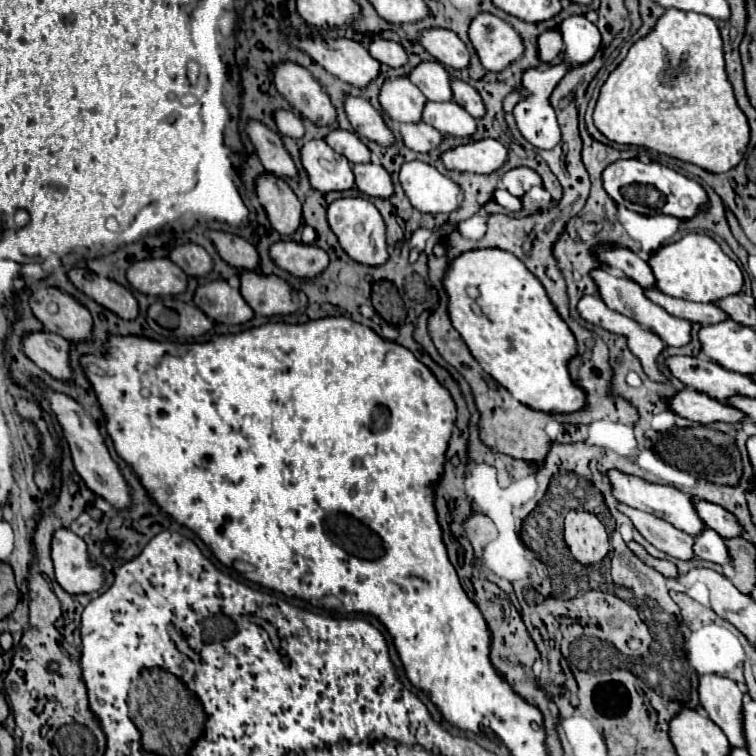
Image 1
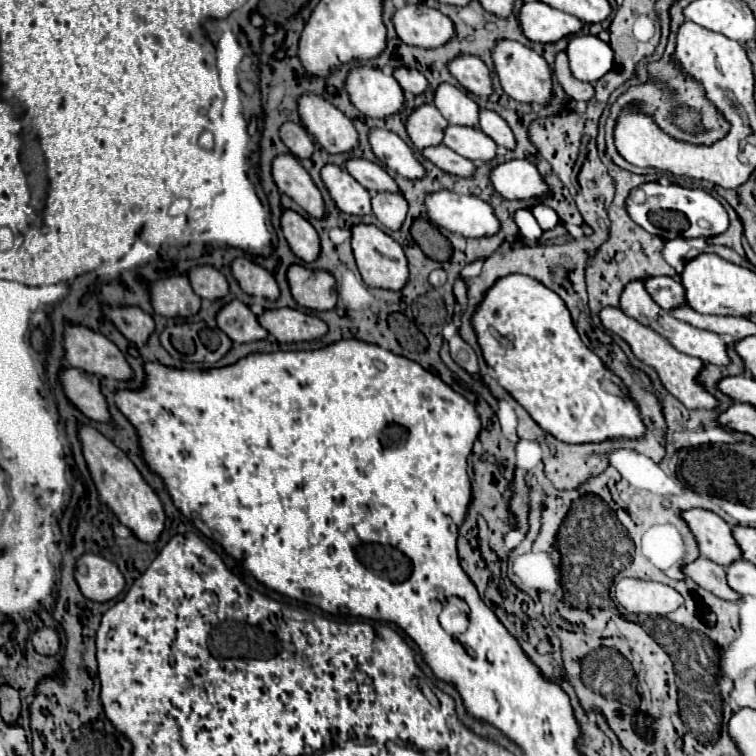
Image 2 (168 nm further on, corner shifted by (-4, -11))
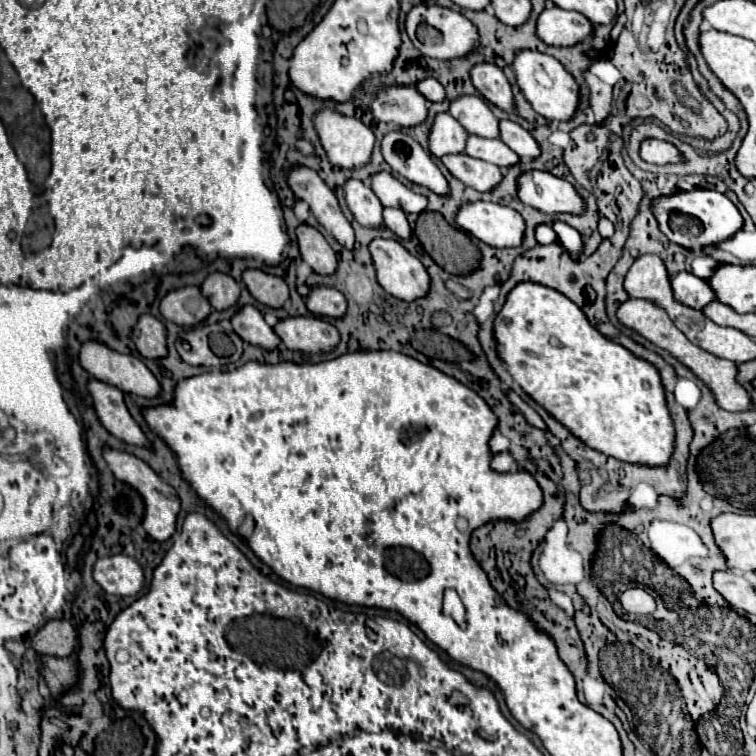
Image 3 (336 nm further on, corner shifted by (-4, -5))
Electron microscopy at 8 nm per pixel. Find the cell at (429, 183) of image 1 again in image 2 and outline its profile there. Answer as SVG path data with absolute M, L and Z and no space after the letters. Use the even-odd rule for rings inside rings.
M437 191L427 195L425 207L431 223L463 237L491 237L501 229L493 207L475 195Z

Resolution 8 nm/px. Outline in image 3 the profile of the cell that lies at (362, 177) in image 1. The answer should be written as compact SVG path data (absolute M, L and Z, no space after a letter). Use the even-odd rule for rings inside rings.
M385 207L383 209L383 223L397 235L403 239L411 237L411 227L407 223L407 217L403 213L403 209L399 207Z

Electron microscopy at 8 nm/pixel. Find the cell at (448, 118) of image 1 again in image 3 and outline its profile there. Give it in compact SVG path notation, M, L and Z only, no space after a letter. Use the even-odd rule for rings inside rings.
M475 135L467 137L465 153L477 159L483 159L487 163L499 165L499 167L509 167L519 161L519 155L511 151L501 139L485 139L485 137L475 137Z

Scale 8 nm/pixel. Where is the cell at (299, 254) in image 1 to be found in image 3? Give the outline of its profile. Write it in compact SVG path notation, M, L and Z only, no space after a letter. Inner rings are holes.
M323 285L311 287L305 305L315 315L327 315L327 317L335 317L335 319L343 317L345 309L347 309L347 301L345 301L343 293L333 287L323 287Z

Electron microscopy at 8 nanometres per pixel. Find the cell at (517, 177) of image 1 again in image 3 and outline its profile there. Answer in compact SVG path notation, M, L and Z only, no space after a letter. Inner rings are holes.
M553 221L551 227L557 233L559 243L571 253L573 259L577 259L581 255L581 233L575 231L571 225L567 225L563 221Z

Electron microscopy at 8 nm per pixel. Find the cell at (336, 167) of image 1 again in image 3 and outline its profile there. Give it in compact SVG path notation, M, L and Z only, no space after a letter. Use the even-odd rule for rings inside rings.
M347 179L343 185L345 191L345 201L355 215L355 219L365 225L365 227L381 227L383 225L383 205L379 203L377 195L369 185L365 185L359 179Z

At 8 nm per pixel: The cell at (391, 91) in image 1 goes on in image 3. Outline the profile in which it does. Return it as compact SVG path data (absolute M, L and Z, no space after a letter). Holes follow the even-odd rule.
M437 113L429 129L429 151L435 157L447 153L463 153L467 141L467 131L449 113Z

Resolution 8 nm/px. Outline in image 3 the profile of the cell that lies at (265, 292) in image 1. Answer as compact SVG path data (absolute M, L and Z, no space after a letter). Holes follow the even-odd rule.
M287 317L275 327L285 347L305 353L331 351L339 343L339 331L325 319L319 317Z

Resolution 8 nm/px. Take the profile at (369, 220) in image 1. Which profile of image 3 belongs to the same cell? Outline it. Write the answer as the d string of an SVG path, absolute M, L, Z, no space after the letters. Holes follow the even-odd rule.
M373 239L369 253L379 285L393 297L413 301L429 289L429 275L423 263L395 239Z

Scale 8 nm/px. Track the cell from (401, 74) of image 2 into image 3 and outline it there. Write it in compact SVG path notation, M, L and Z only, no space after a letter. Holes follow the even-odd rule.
M427 77L427 79L419 81L419 85L415 85L415 87L417 87L417 91L423 93L429 101L443 101L443 99L445 99L445 89L443 89L443 85L441 85L437 79L433 79L433 77Z

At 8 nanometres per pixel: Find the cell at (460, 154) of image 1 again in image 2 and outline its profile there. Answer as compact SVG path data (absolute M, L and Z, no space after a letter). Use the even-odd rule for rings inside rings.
M511 159L493 169L491 183L505 199L547 199L551 189L529 161Z

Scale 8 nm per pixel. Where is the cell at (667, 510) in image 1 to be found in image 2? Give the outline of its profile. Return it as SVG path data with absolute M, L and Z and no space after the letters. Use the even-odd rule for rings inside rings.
M691 509L683 513L683 519L691 527L703 557L723 567L729 567L731 563L743 559L743 551L733 537L733 527L717 513Z

